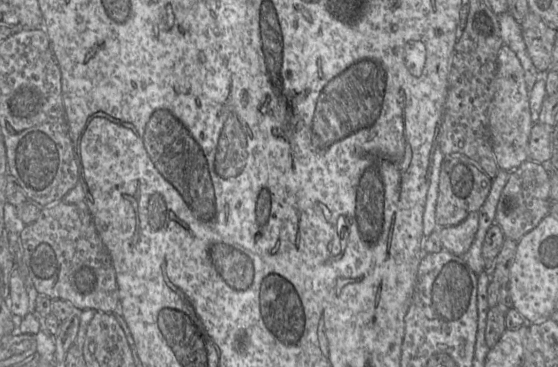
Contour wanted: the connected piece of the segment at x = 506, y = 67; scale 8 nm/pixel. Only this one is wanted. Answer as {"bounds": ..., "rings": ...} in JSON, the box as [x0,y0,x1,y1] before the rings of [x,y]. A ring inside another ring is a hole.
{"bounds":[490,44,532,172],"rings":[[[503,44],[498,54],[495,92],[490,114],[492,148],[500,170],[511,172],[529,160],[528,143],[532,126],[530,98],[524,69],[515,52]]]}

